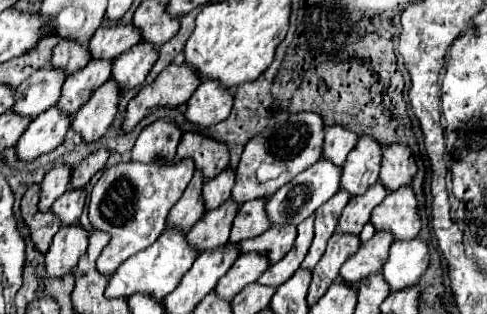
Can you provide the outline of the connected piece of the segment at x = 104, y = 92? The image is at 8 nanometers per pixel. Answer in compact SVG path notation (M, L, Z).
M107 80L95 94L89 98L85 106L81 106L71 122L71 130L81 136L83 142L97 142L105 136L113 116L117 114L119 90L113 80Z

